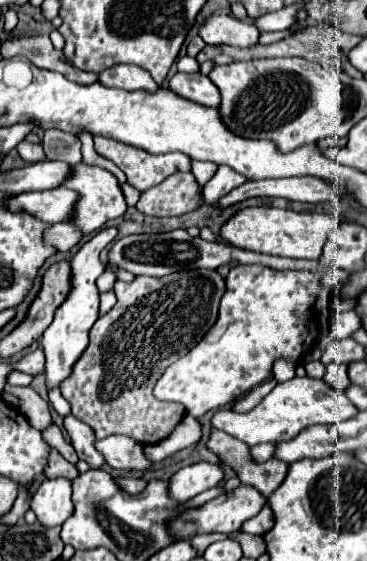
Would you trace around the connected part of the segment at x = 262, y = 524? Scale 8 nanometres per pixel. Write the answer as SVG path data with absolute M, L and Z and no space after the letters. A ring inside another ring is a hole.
M268 504L260 510L260 514L256 518L252 518L252 534L262 536L264 532L268 532L272 528L272 518L274 518L274 514L272 514L270 504Z

